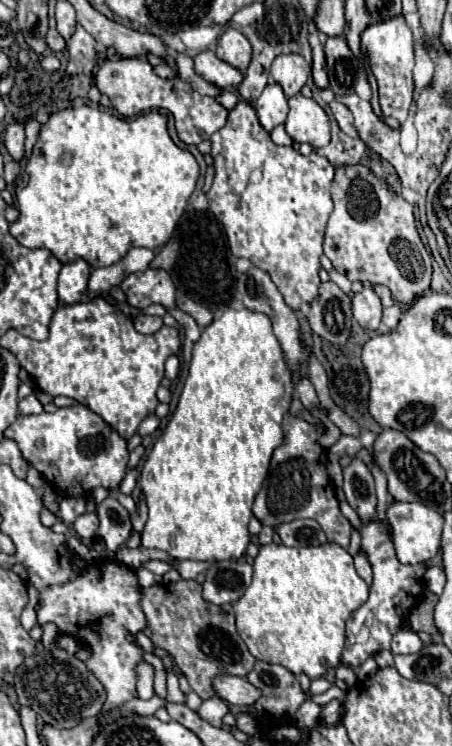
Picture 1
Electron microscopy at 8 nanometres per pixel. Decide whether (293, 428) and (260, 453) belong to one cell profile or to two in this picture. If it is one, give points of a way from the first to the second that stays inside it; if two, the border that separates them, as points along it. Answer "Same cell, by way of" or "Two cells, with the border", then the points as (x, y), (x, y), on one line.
Two cells, with the border (253, 516), (252, 505), (269, 473), (273, 452), (284, 442), (282, 421), (284, 415), (289, 412)

